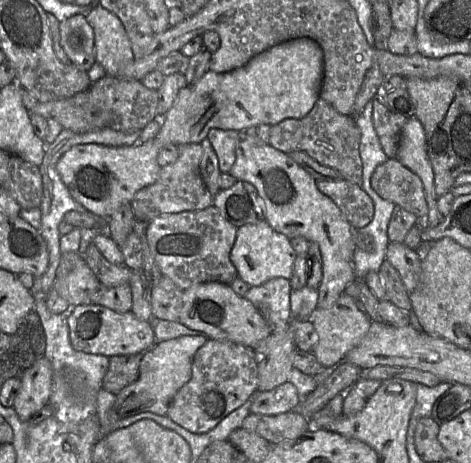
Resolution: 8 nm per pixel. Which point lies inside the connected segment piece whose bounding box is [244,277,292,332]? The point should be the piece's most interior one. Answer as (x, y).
(274, 294)

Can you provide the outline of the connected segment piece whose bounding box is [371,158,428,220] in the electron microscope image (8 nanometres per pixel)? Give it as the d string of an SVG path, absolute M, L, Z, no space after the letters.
M396 158L377 166L371 177L372 188L383 199L399 205L419 220L428 213L421 179Z

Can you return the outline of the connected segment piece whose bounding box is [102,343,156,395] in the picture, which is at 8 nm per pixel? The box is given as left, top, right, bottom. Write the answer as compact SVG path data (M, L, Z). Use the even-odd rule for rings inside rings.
M155 343L134 355L119 355L109 357L109 367L102 380L102 389L113 394L137 380L140 372L140 363L144 355L155 347Z

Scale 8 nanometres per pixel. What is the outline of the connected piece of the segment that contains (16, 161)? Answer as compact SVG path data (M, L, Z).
M11 155L10 178L4 187L23 210L38 208L43 199L43 180L40 167Z

